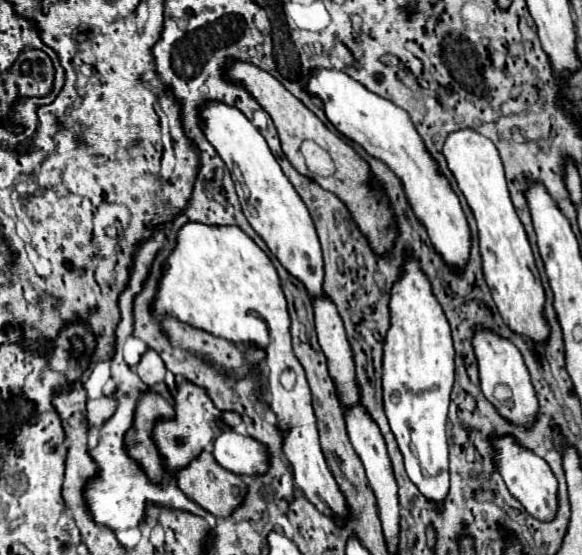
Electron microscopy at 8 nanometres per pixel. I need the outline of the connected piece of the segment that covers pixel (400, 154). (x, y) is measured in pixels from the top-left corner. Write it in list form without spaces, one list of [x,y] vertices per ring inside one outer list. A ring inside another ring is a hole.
[[[338,69],[312,71],[308,91],[322,99],[326,117],[342,135],[362,145],[370,157],[384,161],[396,173],[404,187],[404,195],[414,215],[424,225],[436,253],[442,257],[446,265],[454,267],[456,273],[462,273],[470,257],[470,227],[460,207],[458,195],[452,191],[448,179],[440,173],[436,159],[428,153],[422,137],[410,121],[410,115],[404,109],[396,107],[392,101],[368,91],[364,85],[360,85],[358,81],[354,81]]]

